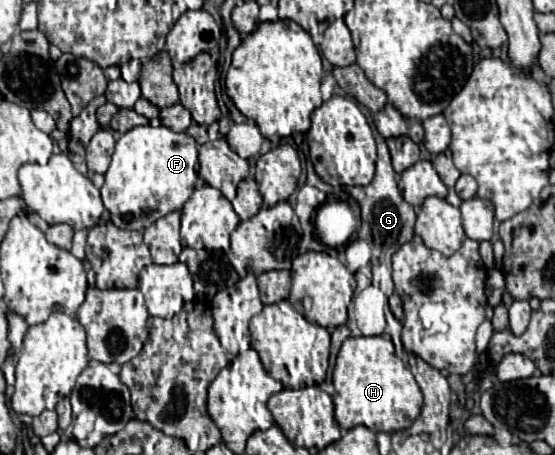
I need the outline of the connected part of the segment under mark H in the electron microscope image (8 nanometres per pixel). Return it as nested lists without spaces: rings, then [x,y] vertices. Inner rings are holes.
[[[359,336],[343,342],[333,368],[335,420],[341,428],[363,424],[373,432],[397,432],[417,420],[423,404],[421,388],[411,370],[393,352],[395,348],[389,336]]]

